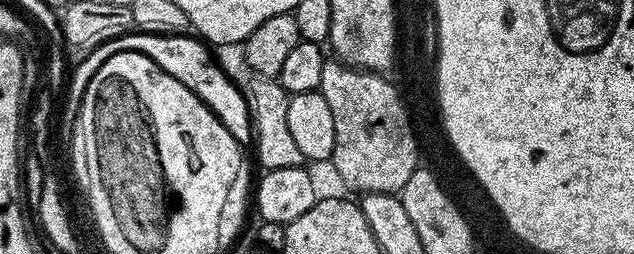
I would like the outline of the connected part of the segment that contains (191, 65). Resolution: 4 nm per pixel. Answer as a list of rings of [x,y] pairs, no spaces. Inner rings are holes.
[[[135,34],[130,37],[130,47],[134,51],[142,52],[149,57],[161,70],[165,70],[173,78],[177,78],[193,94],[197,94],[200,100],[211,109],[233,134],[233,138],[241,146],[247,146],[252,143],[253,133],[251,130],[251,112],[247,108],[246,95],[211,61],[208,45],[202,39],[196,38],[191,34],[182,36],[156,36],[154,34]],[[139,35],[139,36],[135,36]],[[192,36],[192,37],[191,37]],[[195,39],[195,40],[194,40]]]

